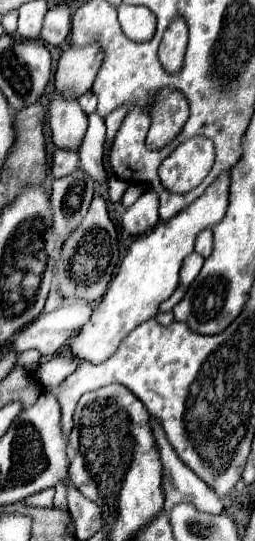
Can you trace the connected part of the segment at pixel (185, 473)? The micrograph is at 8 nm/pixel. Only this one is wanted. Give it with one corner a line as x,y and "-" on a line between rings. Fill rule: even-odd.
152,418
152,434
156,438
162,460
162,490
166,498
166,508
172,508
180,502
190,502
204,512
214,514
222,512
224,508
222,500
178,458
178,454
166,440
162,424
154,418

